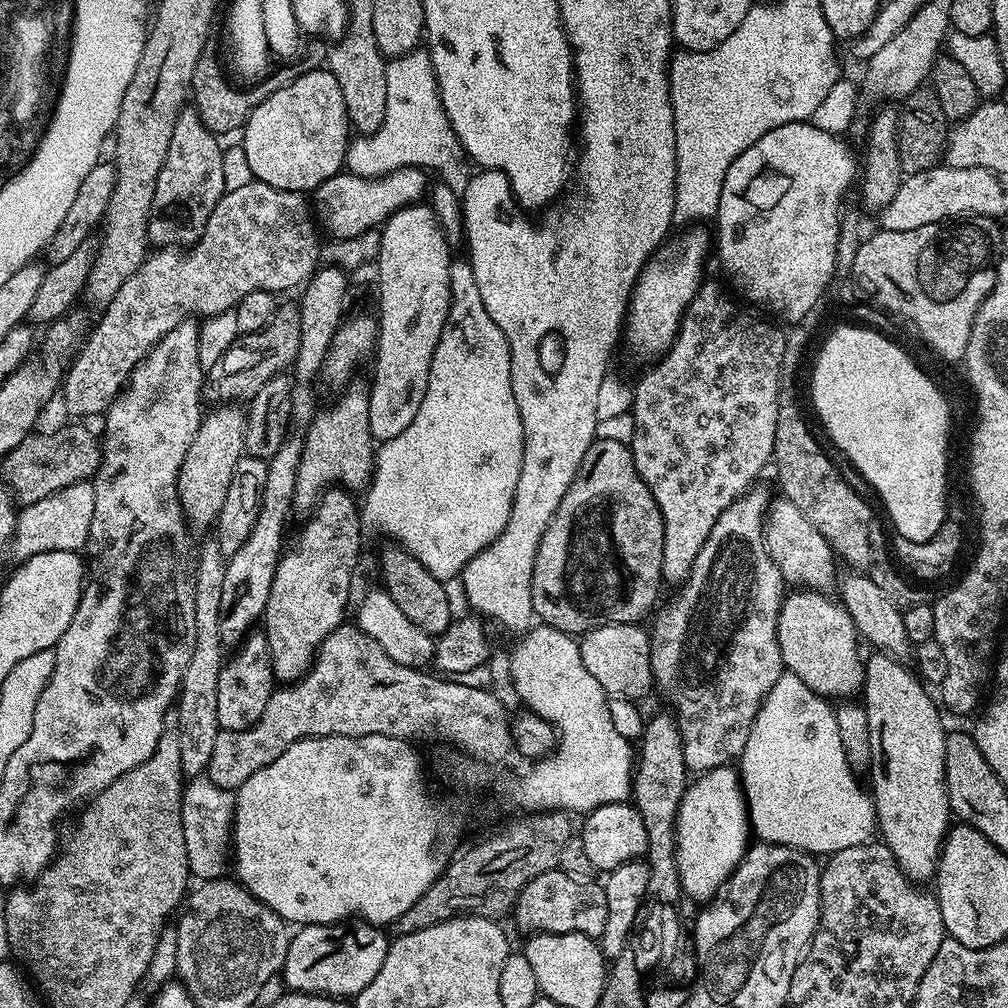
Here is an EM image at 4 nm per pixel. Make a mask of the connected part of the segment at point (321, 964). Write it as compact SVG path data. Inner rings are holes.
M356 918L351 922L339 924L305 924L300 932L291 937L286 950L282 975L284 987L288 992L308 992L311 996L335 996L337 998L355 998L374 982L382 962L386 962L389 937L384 937L385 929L374 924L365 924Z

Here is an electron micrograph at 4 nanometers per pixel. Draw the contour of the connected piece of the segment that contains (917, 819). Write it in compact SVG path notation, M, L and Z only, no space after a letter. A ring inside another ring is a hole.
M876 652L872 657L869 655L864 666L862 703L870 726L870 795L876 804L878 832L879 835L884 835L881 836L883 843L887 844L894 854L904 875L913 882L921 882L920 880L931 881L935 877L944 837L950 827L948 791L944 785L946 727L944 728L943 722L940 721L941 709L937 701L934 696L932 701L932 696L928 693L931 691L909 665L908 668L904 662L886 652Z

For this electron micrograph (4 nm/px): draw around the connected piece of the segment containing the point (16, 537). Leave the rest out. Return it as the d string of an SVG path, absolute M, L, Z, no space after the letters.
M83 480L74 486L66 486L46 498L42 498L33 504L25 504L19 509L16 518L16 529L12 535L10 545L11 555L16 555L17 561L29 560L34 554L46 554L54 550L66 550L67 552L80 552L88 543L90 534L90 521L94 519L94 486L91 482Z

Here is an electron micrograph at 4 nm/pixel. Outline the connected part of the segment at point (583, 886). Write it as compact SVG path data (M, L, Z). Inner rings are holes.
M553 870L526 882L516 899L515 916L524 934L581 932L598 938L606 930L606 894L599 883L576 880L565 872Z

